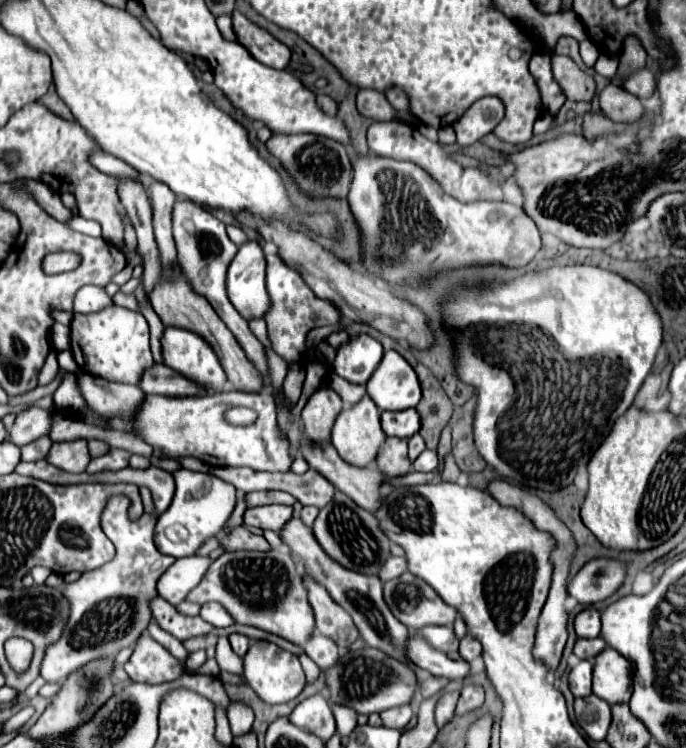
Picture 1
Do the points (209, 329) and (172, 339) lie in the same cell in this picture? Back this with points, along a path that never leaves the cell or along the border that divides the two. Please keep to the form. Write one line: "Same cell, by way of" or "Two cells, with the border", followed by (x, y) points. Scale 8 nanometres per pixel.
Two cells, with the border (165, 328), (179, 327), (193, 331), (196, 335), (203, 337), (206, 343), (216, 352), (216, 357), (219, 357), (220, 363), (227, 375)

